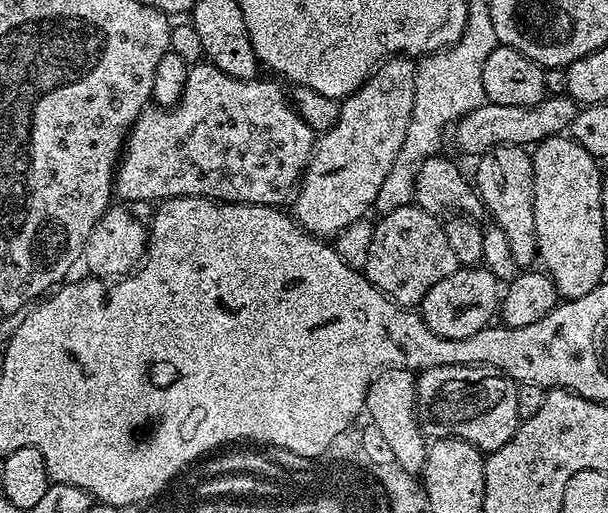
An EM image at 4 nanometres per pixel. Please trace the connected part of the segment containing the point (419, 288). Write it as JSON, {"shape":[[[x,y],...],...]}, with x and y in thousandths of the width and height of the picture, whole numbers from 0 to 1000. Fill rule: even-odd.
{"shape":[[[683,396],[650,405],[623,425],[627,429],[615,437],[607,503],[595,524],[599,536],[623,569],[663,600],[696,595],[707,558],[720,558],[727,542],[747,534],[753,520],[747,487],[740,487],[740,472],[734,472],[729,435]]]}

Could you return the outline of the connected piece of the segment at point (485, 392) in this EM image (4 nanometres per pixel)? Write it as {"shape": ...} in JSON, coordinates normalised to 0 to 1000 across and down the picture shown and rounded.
{"shape":[[[717,713],[684,733],[684,807],[691,813],[691,838],[711,858],[753,854],[773,862],[801,885],[817,881],[849,844],[855,830],[850,750],[834,733],[801,717],[780,713]]]}

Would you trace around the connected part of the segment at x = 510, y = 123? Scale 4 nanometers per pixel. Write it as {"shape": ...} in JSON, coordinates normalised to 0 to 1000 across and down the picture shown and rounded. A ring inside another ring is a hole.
{"shape":[[[903,185],[878,207],[826,207],[808,199],[796,201],[773,222],[758,226],[747,244],[750,281],[775,308],[788,308],[798,296],[824,288],[834,281],[844,285],[880,285],[900,265],[918,265],[939,251],[951,216],[951,205],[939,187]]]}

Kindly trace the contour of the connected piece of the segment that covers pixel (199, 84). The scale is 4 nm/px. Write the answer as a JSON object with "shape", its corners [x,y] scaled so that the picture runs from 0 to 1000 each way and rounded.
{"shape":[[[340,121],[314,127],[306,175],[286,209],[271,214],[245,207],[225,224],[194,316],[189,380],[204,390],[255,394],[289,382],[329,382],[372,398],[472,400],[500,345],[500,322],[510,316],[523,265],[487,220],[475,181],[447,156],[393,156]]]}

